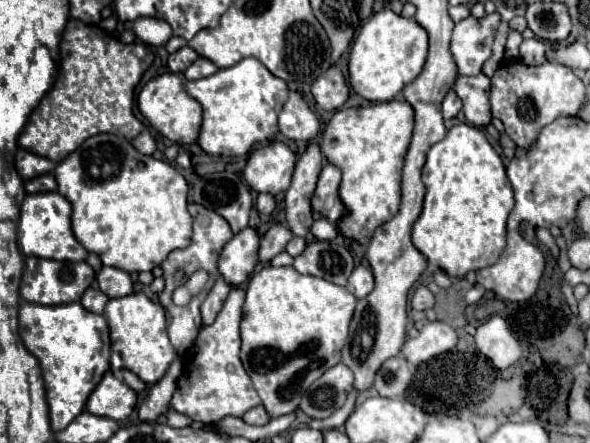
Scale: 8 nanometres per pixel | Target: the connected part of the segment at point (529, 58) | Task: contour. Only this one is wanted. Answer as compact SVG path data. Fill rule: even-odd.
M525 39L521 43L519 59L525 65L541 65L547 61L547 51L549 51L547 43L543 43L539 39Z

